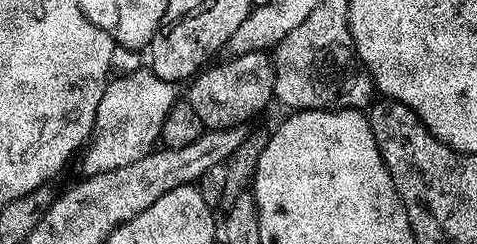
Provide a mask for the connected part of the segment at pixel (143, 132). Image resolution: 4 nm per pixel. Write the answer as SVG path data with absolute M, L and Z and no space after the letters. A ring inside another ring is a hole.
M149 67L111 78L97 106L90 139L102 139L102 131L130 131L130 135L122 135L122 139L134 139L134 143L138 143L138 156L142 158L161 138L163 122L176 102L174 91L175 84L156 76Z

